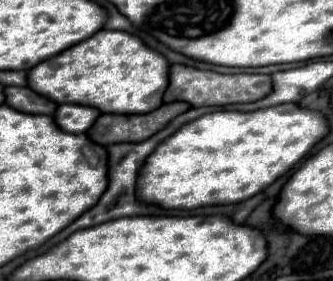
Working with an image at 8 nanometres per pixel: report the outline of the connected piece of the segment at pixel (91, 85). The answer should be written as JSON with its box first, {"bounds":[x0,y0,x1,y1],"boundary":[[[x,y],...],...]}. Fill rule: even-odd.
{"bounds":[28,30,168,114],"boundary":[[[98,30],[94,36],[40,62],[28,72],[28,88],[56,104],[82,104],[102,114],[148,114],[162,104],[168,62],[128,32]]]}

